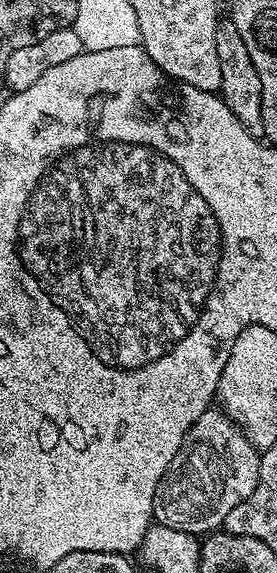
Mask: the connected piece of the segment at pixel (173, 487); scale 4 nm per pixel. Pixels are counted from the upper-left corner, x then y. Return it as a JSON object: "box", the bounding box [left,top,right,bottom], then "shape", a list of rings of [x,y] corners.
{"box":[153,407,259,535],"shape":[[[218,407],[206,409],[186,432],[180,451],[176,451],[156,487],[153,520],[195,535],[221,530],[228,511],[252,495],[258,482],[259,460],[259,450],[227,413]]]}

